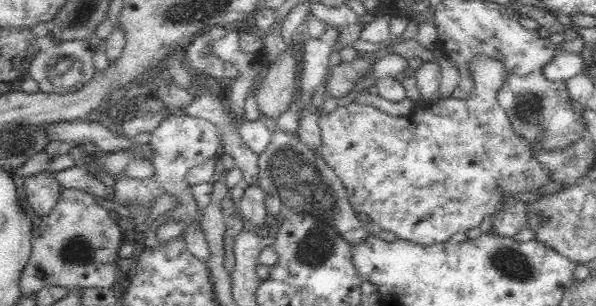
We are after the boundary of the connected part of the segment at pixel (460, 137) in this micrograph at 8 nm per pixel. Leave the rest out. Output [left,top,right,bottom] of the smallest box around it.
[317,56,550,246]

